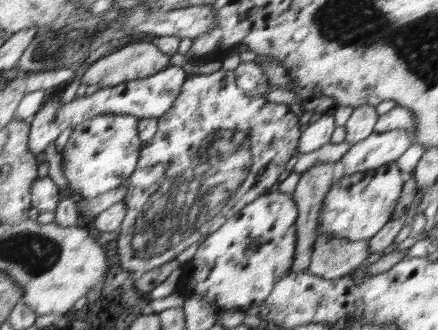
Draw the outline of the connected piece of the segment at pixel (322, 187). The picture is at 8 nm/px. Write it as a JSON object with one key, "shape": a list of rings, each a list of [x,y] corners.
{"shape":[[[334,162],[317,163],[301,173],[295,191],[291,194],[298,205],[297,251],[294,254],[295,272],[307,270],[317,238],[316,228],[320,208],[333,180]]]}

